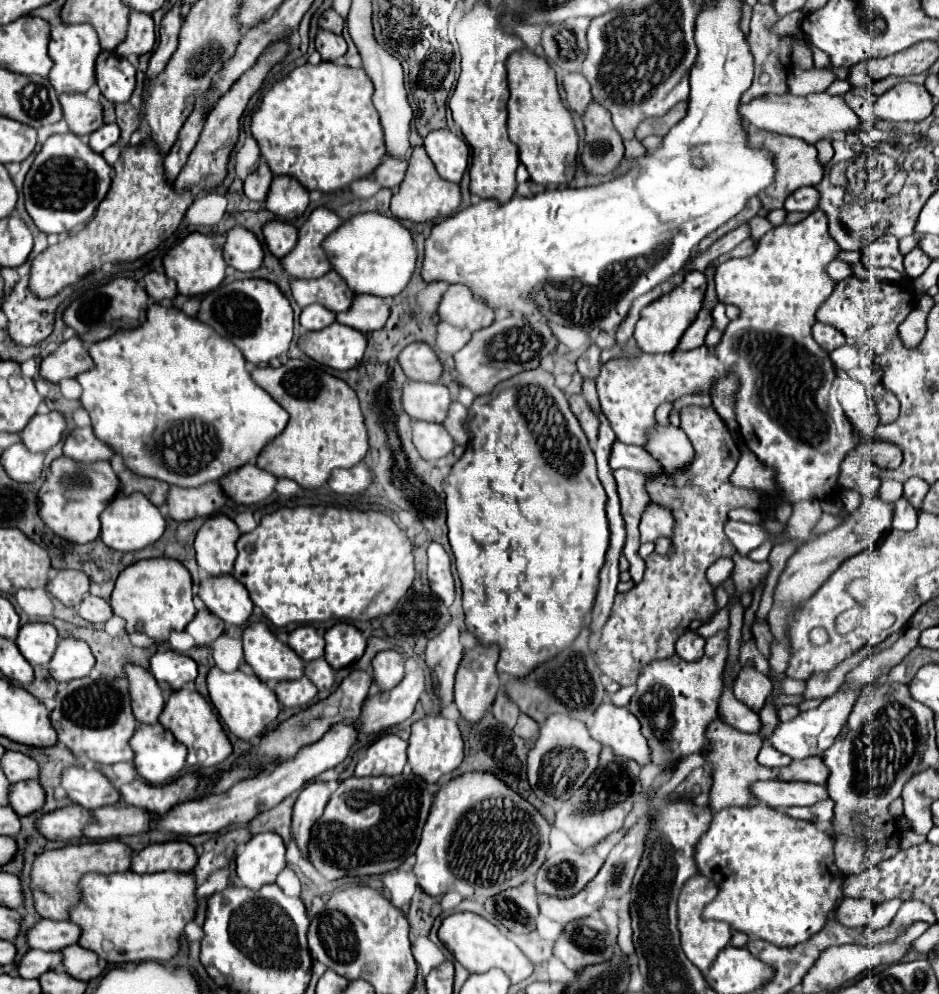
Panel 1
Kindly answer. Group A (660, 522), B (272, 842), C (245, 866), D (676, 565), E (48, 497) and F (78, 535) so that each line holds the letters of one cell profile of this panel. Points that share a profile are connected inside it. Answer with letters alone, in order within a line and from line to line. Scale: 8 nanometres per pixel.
A
B C
D
E F

